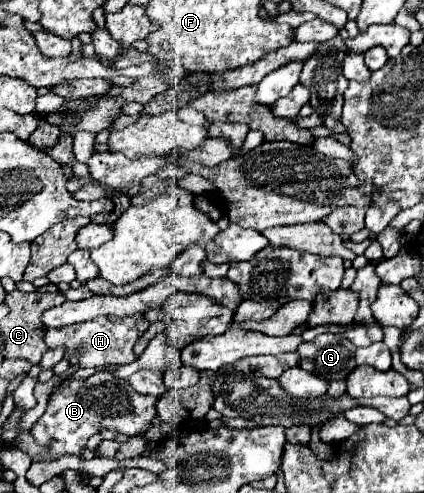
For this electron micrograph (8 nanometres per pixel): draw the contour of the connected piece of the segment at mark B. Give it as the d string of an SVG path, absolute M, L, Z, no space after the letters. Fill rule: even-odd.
M95 372L83 382L69 382L49 398L47 412L31 428L33 438L51 448L51 458L55 460L61 454L81 454L89 436L97 434L103 428L115 432L137 436L147 432L153 426L157 398L137 394L127 380L115 378L109 372ZM93 390L93 394L91 394Z

